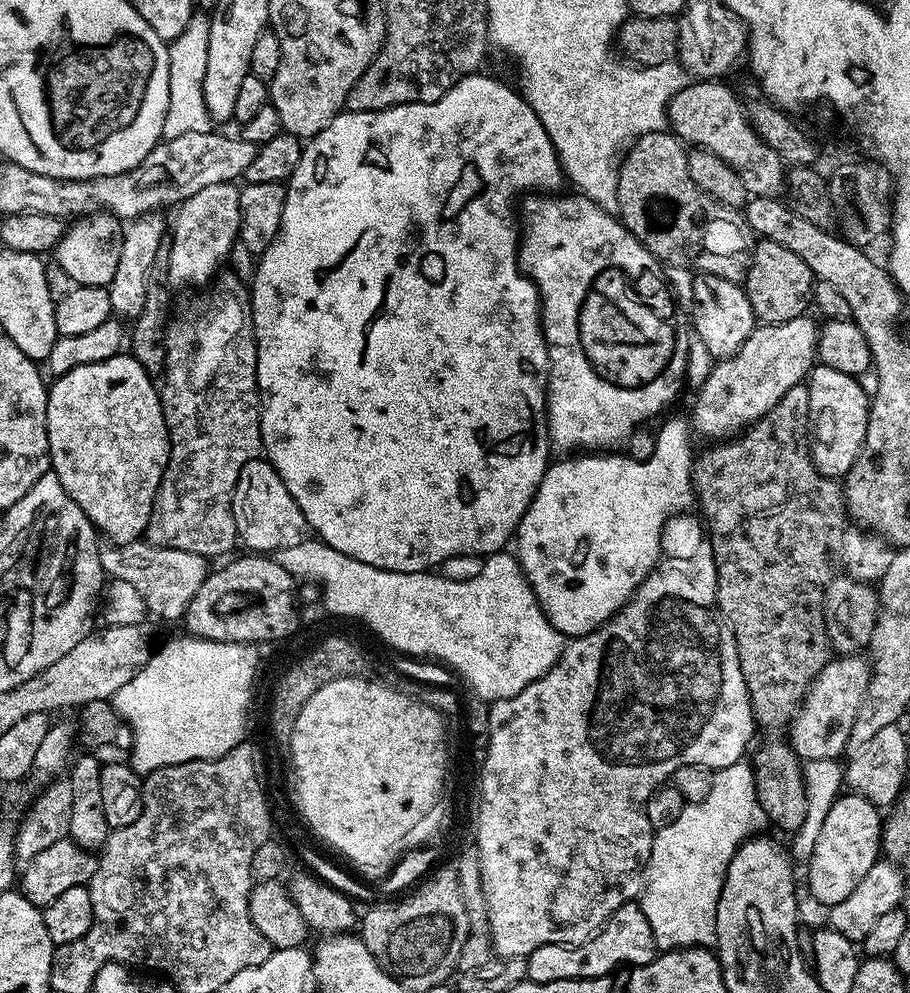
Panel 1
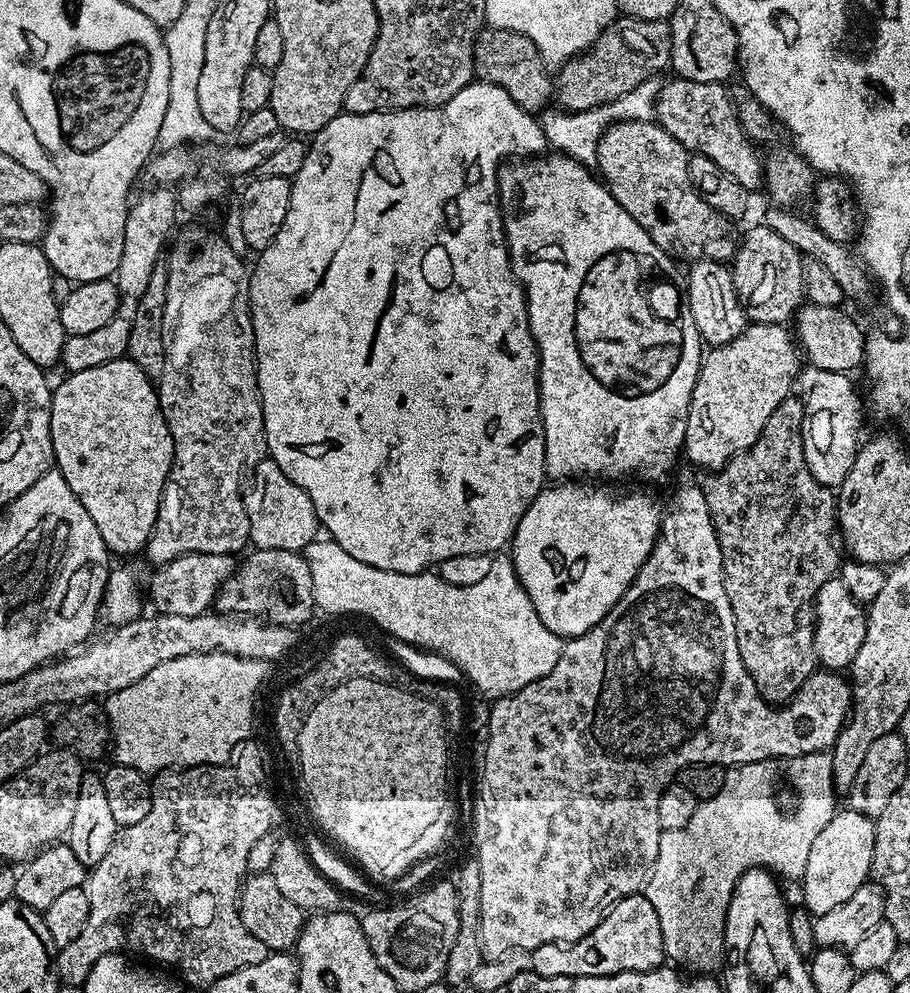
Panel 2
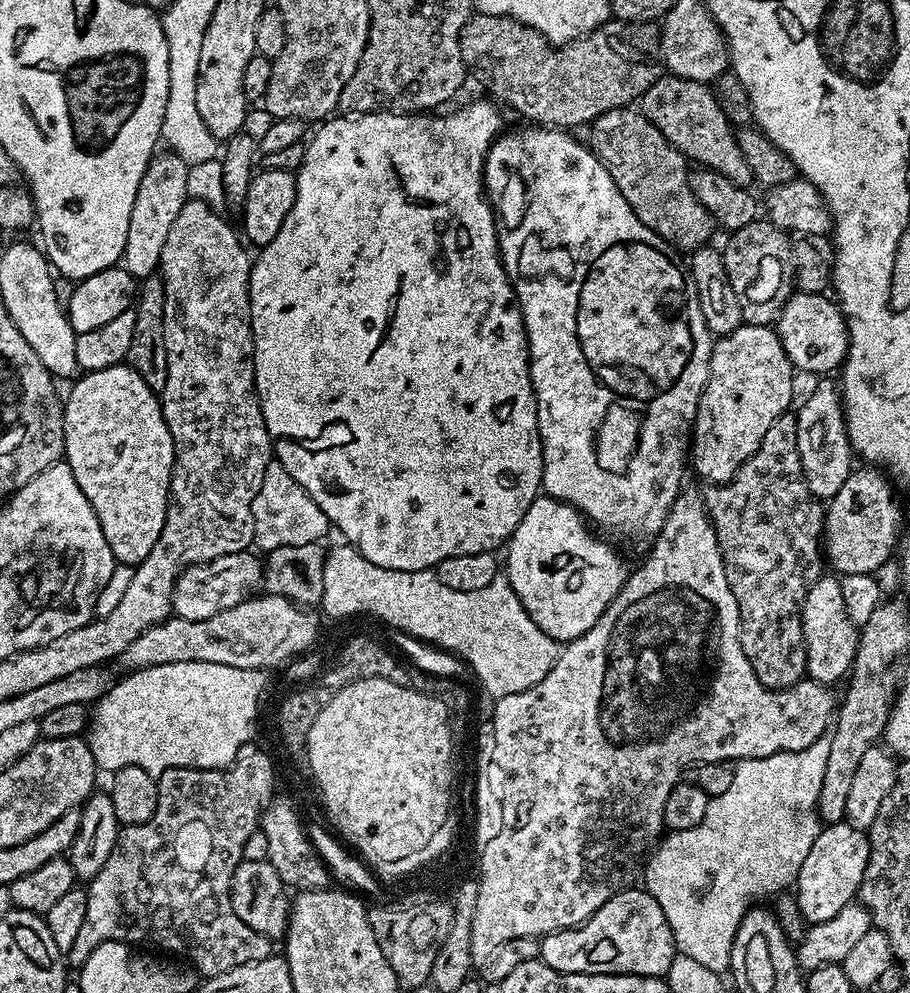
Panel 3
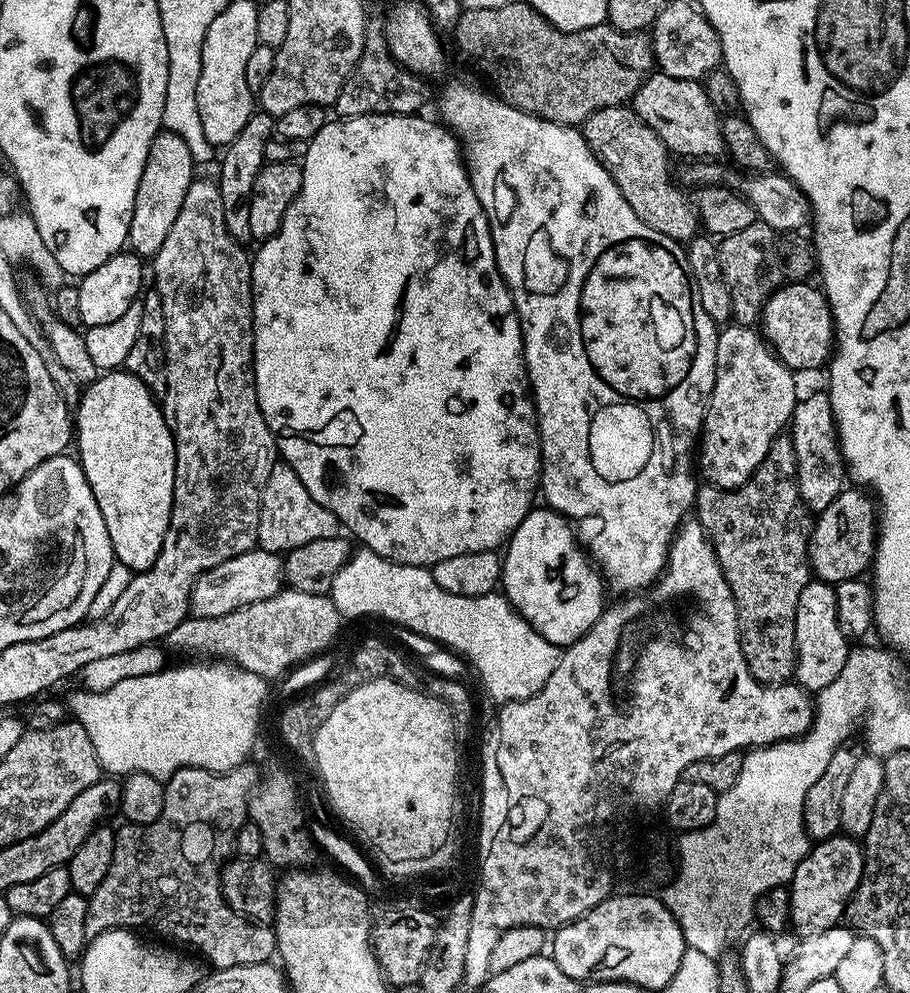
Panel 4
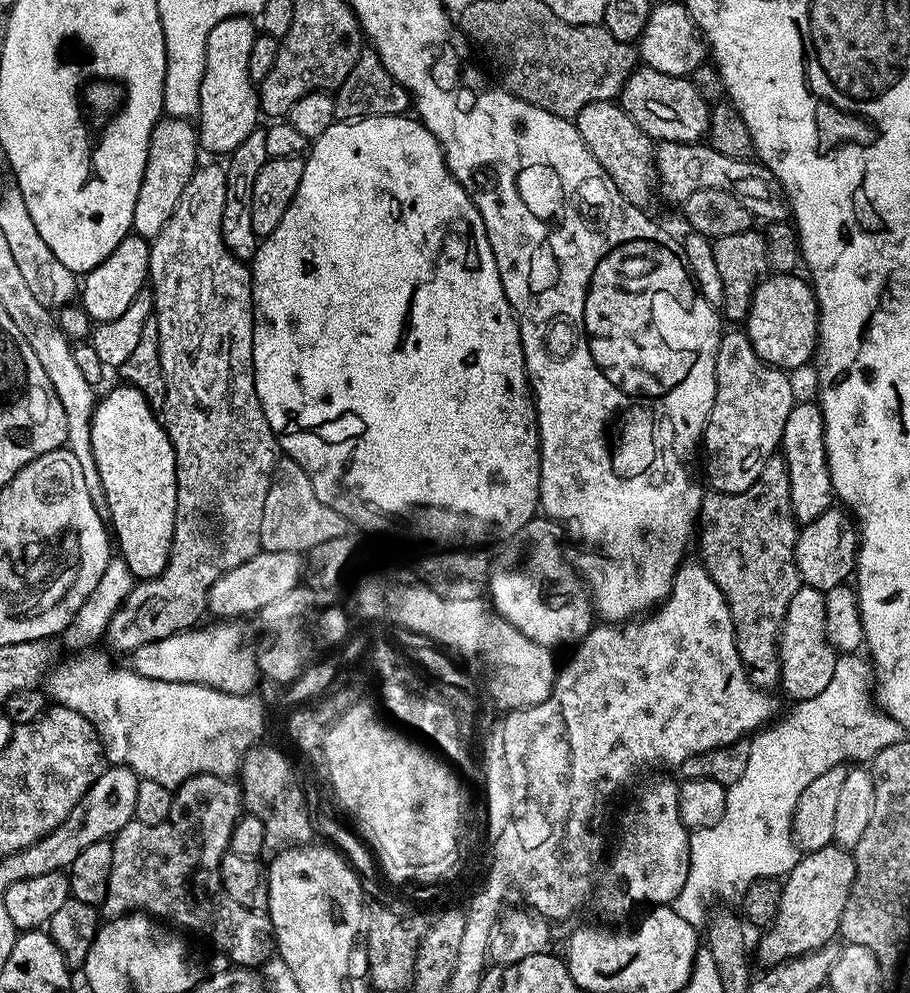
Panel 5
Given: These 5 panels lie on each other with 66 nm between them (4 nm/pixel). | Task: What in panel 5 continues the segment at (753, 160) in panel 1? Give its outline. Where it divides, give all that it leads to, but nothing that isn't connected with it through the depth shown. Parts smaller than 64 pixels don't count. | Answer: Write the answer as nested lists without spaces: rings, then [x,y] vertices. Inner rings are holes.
[[[640,66],[637,67],[635,72],[630,74],[630,78],[626,78],[626,82],[622,86],[618,97],[618,103],[621,108],[626,110],[626,114],[630,114],[630,118],[634,118],[634,122],[638,122],[641,130],[647,136],[652,137],[653,141],[698,144],[705,139],[708,130],[710,104],[709,101],[702,98],[702,94],[698,94],[698,90],[694,90],[691,79],[683,76],[662,74],[662,70]]]

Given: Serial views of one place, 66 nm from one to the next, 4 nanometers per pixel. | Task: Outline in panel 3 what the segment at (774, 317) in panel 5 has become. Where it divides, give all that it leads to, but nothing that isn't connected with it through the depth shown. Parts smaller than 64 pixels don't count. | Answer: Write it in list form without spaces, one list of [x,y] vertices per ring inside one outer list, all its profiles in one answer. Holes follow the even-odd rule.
[[[793,291],[791,298],[782,306],[780,316],[775,325],[778,338],[782,342],[782,350],[786,350],[786,358],[790,358],[793,369],[797,373],[813,372],[816,378],[824,378],[835,370],[843,369],[844,360],[848,357],[848,321],[840,305],[831,295],[819,292],[818,294],[806,294]]]

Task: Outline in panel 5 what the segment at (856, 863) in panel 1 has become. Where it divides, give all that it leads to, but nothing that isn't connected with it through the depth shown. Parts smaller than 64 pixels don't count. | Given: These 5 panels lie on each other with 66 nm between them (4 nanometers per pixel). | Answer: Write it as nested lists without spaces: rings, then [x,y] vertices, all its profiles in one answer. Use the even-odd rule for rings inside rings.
[[[833,842],[822,846],[822,850],[804,852],[783,881],[784,893],[782,894],[780,912],[777,914],[776,920],[761,935],[765,936],[761,938],[760,945],[757,948],[755,945],[755,959],[757,956],[764,963],[764,966],[775,966],[784,960],[805,956],[807,952],[814,952],[817,948],[825,947],[829,942],[832,942],[832,939],[837,939],[842,910],[846,910],[846,902],[855,877],[854,858],[849,849],[839,848]]]

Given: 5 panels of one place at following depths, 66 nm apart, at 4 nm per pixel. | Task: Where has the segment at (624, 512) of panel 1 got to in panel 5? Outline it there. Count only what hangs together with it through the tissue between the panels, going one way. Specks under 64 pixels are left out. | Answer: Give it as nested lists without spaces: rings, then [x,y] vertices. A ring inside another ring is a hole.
[[[533,518],[522,533],[524,560],[510,565],[501,574],[500,584],[493,583],[490,588],[496,611],[505,616],[519,632],[526,634],[526,638],[549,650],[557,650],[563,644],[579,644],[594,626],[593,601],[588,598],[576,600],[580,596],[578,585],[565,586],[564,596],[568,600],[548,600],[548,579],[558,575],[564,568],[564,548],[560,545],[560,532],[562,536],[562,528],[557,521]]]

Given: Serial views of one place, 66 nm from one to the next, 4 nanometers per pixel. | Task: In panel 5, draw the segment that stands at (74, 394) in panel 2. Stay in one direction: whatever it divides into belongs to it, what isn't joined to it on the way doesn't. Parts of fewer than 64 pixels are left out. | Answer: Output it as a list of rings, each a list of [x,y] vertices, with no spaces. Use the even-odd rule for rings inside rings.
[[[131,386],[112,388],[96,401],[90,426],[90,442],[94,450],[94,462],[102,478],[102,490],[106,494],[111,533],[120,539],[120,556],[125,569],[137,581],[157,580],[168,565],[170,546],[174,538],[176,521],[176,455],[161,417],[157,415],[146,396]]]

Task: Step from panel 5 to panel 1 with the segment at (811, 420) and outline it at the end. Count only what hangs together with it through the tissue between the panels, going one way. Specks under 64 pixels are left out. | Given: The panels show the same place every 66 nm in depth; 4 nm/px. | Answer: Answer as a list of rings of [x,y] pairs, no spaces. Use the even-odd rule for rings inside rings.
[[[820,364],[813,367],[806,377],[808,393],[810,394],[810,414],[812,422],[810,425],[810,443],[812,445],[812,461],[821,474],[833,478],[843,478],[854,466],[858,454],[864,445],[866,438],[866,426],[868,425],[868,409],[870,407],[870,396],[860,385],[861,381],[850,374],[842,374],[842,370],[834,370],[830,366]]]

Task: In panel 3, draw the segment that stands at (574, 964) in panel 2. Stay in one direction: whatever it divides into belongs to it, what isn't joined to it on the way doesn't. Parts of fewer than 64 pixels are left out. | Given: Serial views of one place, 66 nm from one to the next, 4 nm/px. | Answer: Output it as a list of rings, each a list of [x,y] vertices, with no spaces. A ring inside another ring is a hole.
[[[629,886],[616,892],[610,902],[598,906],[585,924],[551,932],[540,940],[539,959],[559,972],[583,976],[667,977],[672,960],[678,955],[676,943],[662,914],[662,906],[643,887]]]

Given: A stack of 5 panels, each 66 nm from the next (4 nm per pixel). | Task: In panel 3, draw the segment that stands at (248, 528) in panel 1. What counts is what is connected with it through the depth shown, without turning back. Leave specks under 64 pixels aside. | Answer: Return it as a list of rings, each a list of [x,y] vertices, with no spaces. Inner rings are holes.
[[[275,458],[266,466],[266,474],[252,503],[252,509],[254,544],[264,554],[282,546],[303,546],[306,543],[320,542],[330,532],[326,514],[322,514],[322,506],[318,506],[318,502],[314,502],[314,498],[310,498],[310,494],[302,490],[302,486],[298,486],[298,482],[290,478],[290,474],[286,474],[280,461]]]

